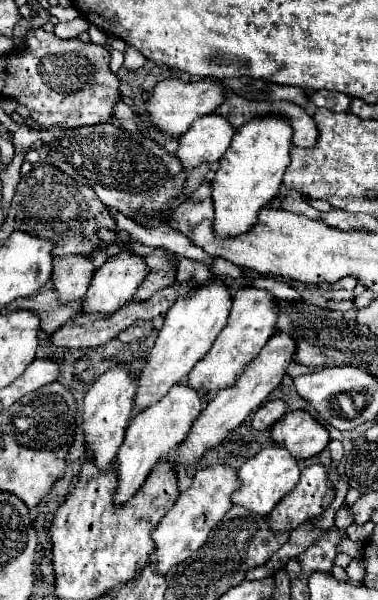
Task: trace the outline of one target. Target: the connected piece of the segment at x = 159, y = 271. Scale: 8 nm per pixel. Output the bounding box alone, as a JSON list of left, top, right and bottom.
[133,249,175,301]

